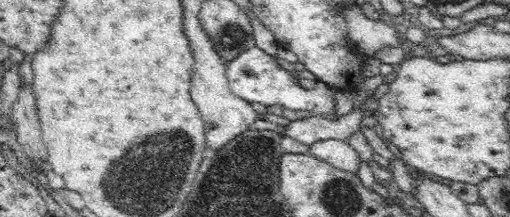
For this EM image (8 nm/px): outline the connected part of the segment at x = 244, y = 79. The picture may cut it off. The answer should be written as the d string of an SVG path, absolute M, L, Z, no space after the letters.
M260 47L246 48L230 60L226 68L229 90L251 104L261 104L263 108L282 104L284 108L292 111L306 111L307 114L316 115L330 121L337 121L342 114L337 114L337 102L335 102L336 88L332 88L325 82L318 82L311 90L299 86L296 76L288 73L280 67L276 58L264 52Z

